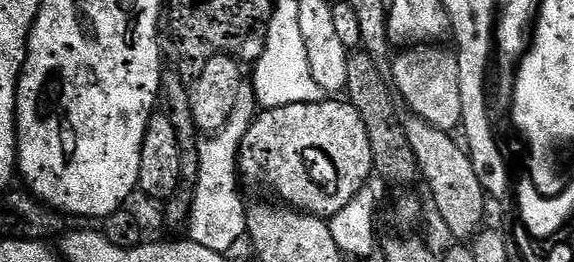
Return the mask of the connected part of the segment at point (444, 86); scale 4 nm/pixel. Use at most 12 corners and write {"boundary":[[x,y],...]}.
{"boundary":[[411,46],[389,76],[414,115],[463,123],[458,55]]}

